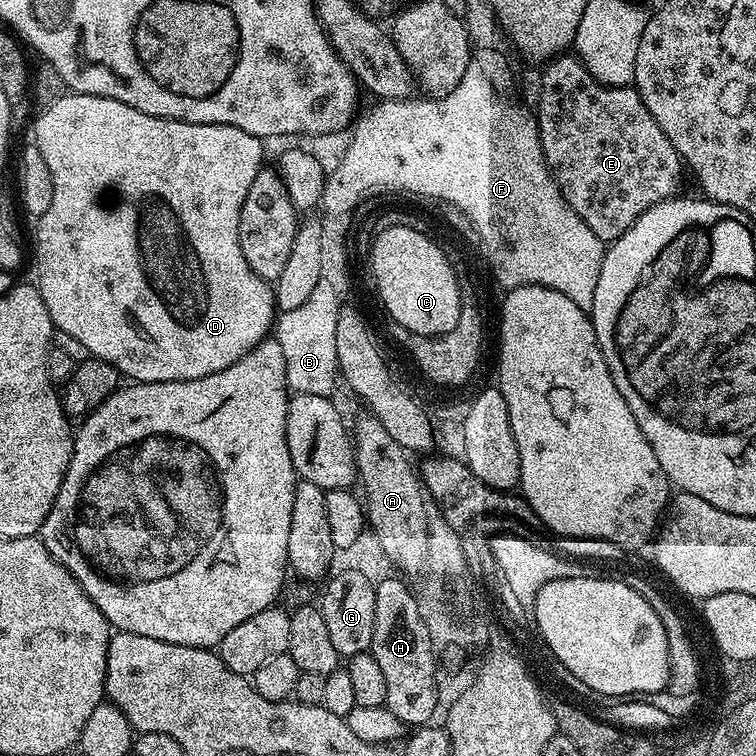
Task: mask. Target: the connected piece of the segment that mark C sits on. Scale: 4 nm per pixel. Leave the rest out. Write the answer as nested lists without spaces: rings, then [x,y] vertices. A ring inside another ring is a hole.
[[[394,225],[372,241],[372,276],[389,318],[414,336],[441,336],[454,330],[460,314],[458,278],[436,240],[427,232]]]

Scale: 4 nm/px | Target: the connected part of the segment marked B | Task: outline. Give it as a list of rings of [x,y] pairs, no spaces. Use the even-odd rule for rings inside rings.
[[[321,282],[314,286],[310,298],[294,310],[280,312],[274,320],[274,339],[282,346],[286,358],[286,378],[293,393],[329,397],[338,385],[338,354],[334,350],[334,333],[342,307],[341,293]]]

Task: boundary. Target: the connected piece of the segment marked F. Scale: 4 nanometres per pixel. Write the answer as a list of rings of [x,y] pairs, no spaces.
[[[474,62],[466,70],[466,74],[462,74],[462,82],[458,82],[458,86],[454,86],[454,90],[450,90],[450,94],[439,98],[425,99],[423,101],[425,104],[415,104],[415,99],[412,98],[407,100],[377,99],[373,108],[366,109],[367,107],[365,107],[357,115],[349,137],[344,164],[337,171],[338,176],[344,176],[344,179],[342,182],[330,183],[330,188],[324,188],[320,203],[321,209],[324,208],[337,220],[344,220],[346,209],[351,208],[353,202],[360,204],[363,192],[376,192],[379,188],[389,188],[392,192],[413,192],[419,198],[428,196],[445,200],[453,203],[473,224],[474,230],[480,236],[487,267],[490,270],[492,267],[492,272],[490,271],[491,279],[496,279],[501,284],[499,286],[501,289],[511,290],[519,288],[522,284],[537,284],[566,294],[566,298],[570,298],[574,302],[574,306],[585,310],[591,309],[594,302],[594,289],[598,287],[598,274],[602,266],[602,258],[606,251],[605,241],[600,240],[598,234],[594,234],[594,230],[590,230],[590,226],[586,226],[586,222],[582,222],[582,218],[578,218],[578,214],[574,214],[574,210],[562,198],[562,194],[552,177],[552,171],[548,169],[548,163],[542,154],[542,142],[540,141],[540,131],[536,125],[535,115],[529,109],[527,112],[526,109],[519,108],[518,105],[511,104],[508,100],[503,100],[499,95],[503,96],[496,85],[490,82],[484,68],[479,63]]]

